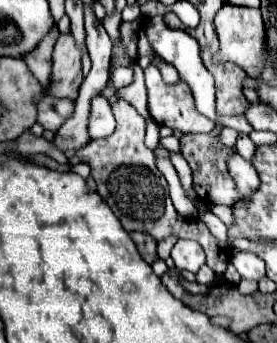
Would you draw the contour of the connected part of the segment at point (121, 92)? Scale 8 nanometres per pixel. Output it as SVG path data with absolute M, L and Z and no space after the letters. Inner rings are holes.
M134 63L133 69L134 81L132 81L130 85L126 85L126 87L116 89L116 97L118 97L118 99L126 99L126 101L136 107L144 119L148 121L150 115L147 109L147 89L144 72L138 63Z

